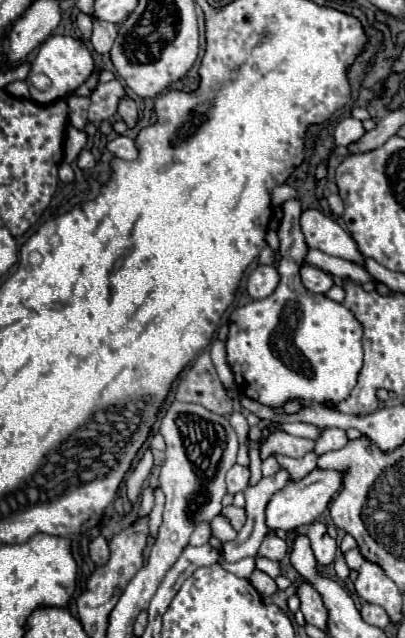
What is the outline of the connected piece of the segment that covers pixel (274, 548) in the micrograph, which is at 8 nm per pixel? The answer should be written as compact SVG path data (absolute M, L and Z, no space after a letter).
M265 536L261 548L259 548L259 556L265 556L265 558L271 558L271 560L283 560L289 552L289 546L287 542L279 537Z

